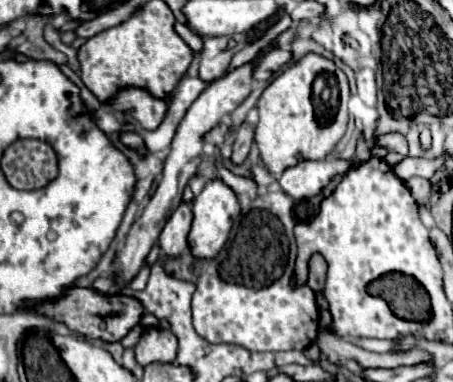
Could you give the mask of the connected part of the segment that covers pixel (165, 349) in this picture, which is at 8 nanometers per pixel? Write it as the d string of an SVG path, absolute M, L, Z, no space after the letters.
M145 328L141 340L135 346L135 360L141 366L153 362L173 362L177 356L177 338L171 330Z

